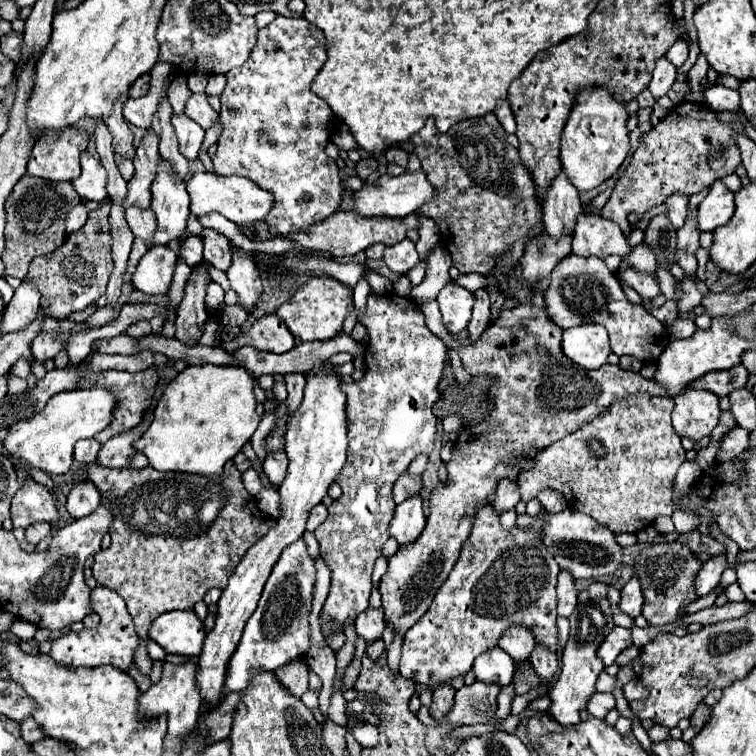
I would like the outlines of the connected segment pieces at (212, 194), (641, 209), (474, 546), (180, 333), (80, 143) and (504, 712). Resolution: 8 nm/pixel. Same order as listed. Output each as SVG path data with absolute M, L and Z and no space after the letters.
M196 172L186 180L188 194L192 198L190 212L196 216L206 216L212 212L218 212L232 220L238 226L252 226L258 220L262 220L270 208L272 208L272 194L264 192L256 184L252 184L248 178L224 178L210 172Z
M680 102L650 132L640 136L640 146L636 148L630 166L616 182L610 200L602 208L602 216L616 222L627 237L632 231L628 221L630 212L644 220L646 212L664 204L672 192L692 196L712 186L716 180L734 174L742 164L734 134L744 134L740 120L722 122L718 112L704 102Z
M486 504L484 508L476 512L472 534L464 542L460 558L454 564L454 570L450 572L442 588L436 592L432 606L406 632L402 660L400 660L400 674L418 684L428 684L428 686L444 684L454 676L470 672L474 658L498 646L502 632L512 624L524 624L532 628L536 642L540 640L540 644L556 650L558 648L556 646L558 644L556 642L558 640L558 628L556 628L556 576L558 572L560 568L554 562L552 554L544 548L544 544L540 544L540 522L536 522L528 530L520 530L516 526L512 530L504 530L500 526L498 514L492 512L490 504Z
M192 268L192 274L186 282L182 304L176 312L176 322L174 322L176 338L188 346L194 346L198 342L198 338L202 336L204 320L208 318L208 312L204 306L208 284L210 284L210 276L206 276L206 272L196 272L196 268Z
M66 128L62 134L48 134L34 144L28 174L46 180L74 180L80 176L80 154L88 148L88 132Z
M510 684L508 688L504 688L504 690L500 692L500 696L498 696L498 710L496 710L496 716L494 716L494 720L492 720L490 724L494 724L494 722L500 720L500 718L506 718L506 716L510 714L512 696L514 696L514 686Z

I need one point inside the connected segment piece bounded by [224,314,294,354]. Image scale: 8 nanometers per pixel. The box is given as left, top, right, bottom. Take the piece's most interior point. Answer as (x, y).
(268, 334)

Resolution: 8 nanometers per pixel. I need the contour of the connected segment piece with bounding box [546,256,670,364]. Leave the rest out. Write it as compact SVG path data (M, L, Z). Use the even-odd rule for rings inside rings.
M568 256L552 272L552 282L546 290L548 316L560 328L574 328L588 322L598 322L608 330L612 352L618 356L634 356L640 362L654 362L668 346L666 326L652 316L642 304L632 304L624 294L616 274L612 274L604 260Z

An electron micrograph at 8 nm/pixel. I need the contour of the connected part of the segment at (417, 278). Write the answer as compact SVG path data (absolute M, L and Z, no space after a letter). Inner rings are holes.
M420 262L420 264L416 264L416 266L406 274L406 278L410 280L412 286L418 286L418 284L424 280L424 272L426 272L426 262Z

